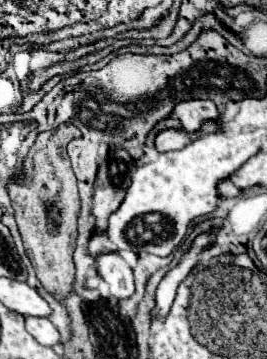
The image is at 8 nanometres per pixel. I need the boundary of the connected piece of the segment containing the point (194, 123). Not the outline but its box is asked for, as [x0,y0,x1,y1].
[173,100,219,130]

